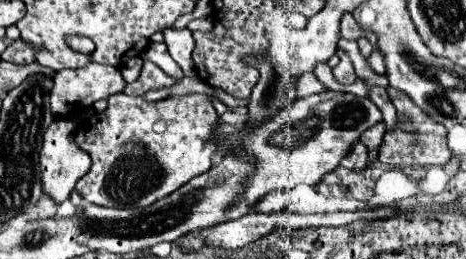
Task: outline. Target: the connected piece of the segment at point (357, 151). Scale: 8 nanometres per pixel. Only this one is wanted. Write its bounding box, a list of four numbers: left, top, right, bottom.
[349,141,367,171]

